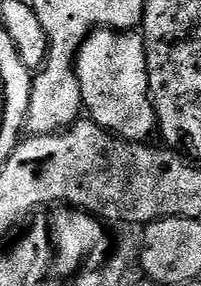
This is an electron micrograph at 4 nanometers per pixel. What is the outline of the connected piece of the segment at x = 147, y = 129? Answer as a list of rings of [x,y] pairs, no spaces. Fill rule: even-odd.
[[[98,28],[76,51],[76,77],[90,119],[121,140],[148,142],[158,132],[156,112],[148,97],[148,67],[143,35],[136,30]]]

